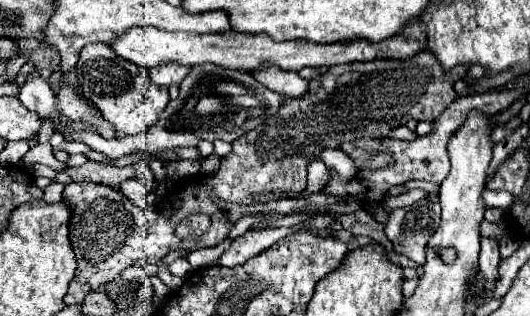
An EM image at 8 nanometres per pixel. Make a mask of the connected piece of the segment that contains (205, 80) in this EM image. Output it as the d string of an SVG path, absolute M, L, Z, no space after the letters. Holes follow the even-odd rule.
M203 63L203 65L191 67L189 75L183 79L179 87L179 97L169 101L167 109L163 111L163 117L159 119L159 125L155 125L151 133L139 133L135 137L125 137L123 141L103 139L101 135L89 133L89 131L81 131L81 133L75 131L71 137L87 143L95 151L109 155L111 159L117 159L135 151L157 153L161 149L173 149L173 147L195 147L201 139L207 139L207 141L223 139L231 143L239 139L243 133L255 129L255 125L261 125L267 117L275 115L279 111L281 101L283 101L281 95L267 91L263 85L259 85L259 81L251 73L219 69L217 65ZM215 115L221 115L225 121L207 121Z

